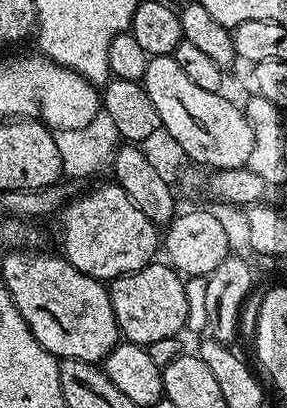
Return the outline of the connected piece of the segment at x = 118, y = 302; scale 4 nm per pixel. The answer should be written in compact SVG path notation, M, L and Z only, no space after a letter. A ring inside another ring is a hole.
M154 260L138 272L111 279L108 295L125 342L133 342L146 348L154 344L154 340L177 337L181 333L179 330L189 325L185 279L171 265L161 262Z

